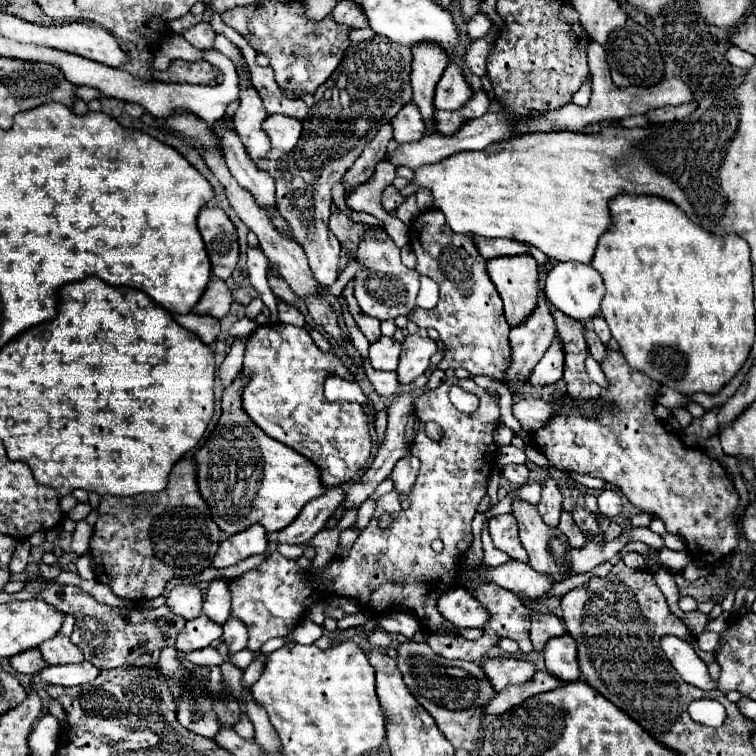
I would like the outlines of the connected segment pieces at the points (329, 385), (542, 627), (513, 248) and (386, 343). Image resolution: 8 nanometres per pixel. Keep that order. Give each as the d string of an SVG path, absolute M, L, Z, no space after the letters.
M328 375L326 383L324 383L324 395L330 401L338 401L338 399L346 399L346 401L358 401L364 405L366 397L362 395L360 387L356 383L350 383L338 375Z
M532 613L532 629L530 629L530 639L534 645L534 651L542 651L544 645L552 639L552 637L560 637L564 635L564 623L554 615L554 613Z
M474 235L472 239L474 239L474 245L476 245L478 253L484 259L528 253L528 245L526 243L518 243L514 239L484 239L484 237L478 237L478 235Z
M380 337L376 343L370 343L368 357L374 369L394 371L394 367L398 367L400 351L402 351L402 345L398 341L394 341L392 337Z

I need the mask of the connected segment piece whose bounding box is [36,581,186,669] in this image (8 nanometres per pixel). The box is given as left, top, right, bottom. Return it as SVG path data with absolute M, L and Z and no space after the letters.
M50 583L38 593L36 599L44 599L56 611L64 615L74 615L74 635L72 643L82 651L84 659L94 663L98 669L116 669L116 667L130 667L130 665L156 665L162 647L174 645L176 635L184 627L184 619L178 615L170 615L168 607L158 607L152 611L140 613L140 623L130 621L130 611L122 611L120 607L100 605L94 597L84 593L80 587Z

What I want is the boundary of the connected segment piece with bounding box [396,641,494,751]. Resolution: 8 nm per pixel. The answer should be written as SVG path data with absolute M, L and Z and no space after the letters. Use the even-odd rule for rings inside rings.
M406 641L398 645L396 651L398 651L396 657L398 671L402 673L406 687L416 697L416 701L434 717L444 737L456 749L474 751L480 737L480 727L482 727L480 723L484 719L482 707L494 695L494 689L490 687L490 683L486 683L480 665L470 661L442 659L440 655L434 655L434 651L430 651L428 643L416 643L416 641Z

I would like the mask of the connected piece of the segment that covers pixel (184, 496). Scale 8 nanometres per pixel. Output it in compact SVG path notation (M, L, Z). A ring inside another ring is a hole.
M194 457L180 459L170 473L168 487L160 493L112 497L104 495L90 541L96 581L108 585L116 597L130 601L154 599L176 577L200 575L212 565L218 551L220 529L200 495Z

